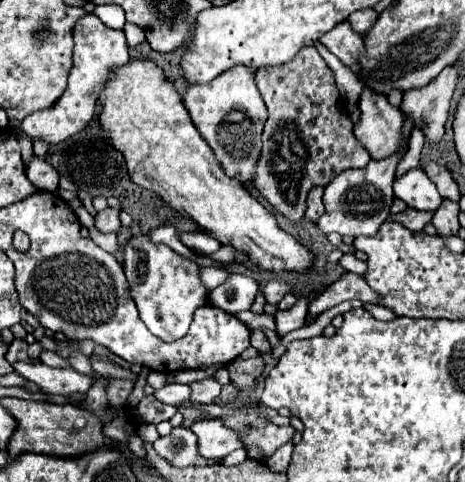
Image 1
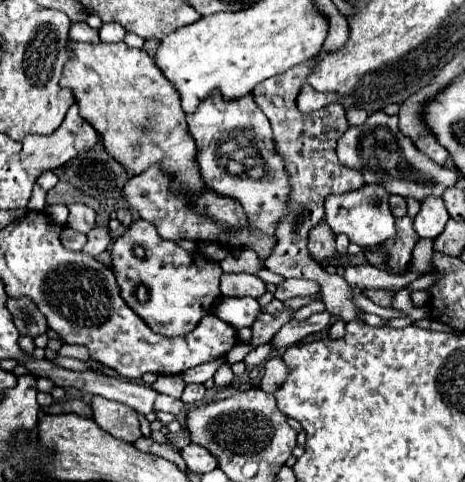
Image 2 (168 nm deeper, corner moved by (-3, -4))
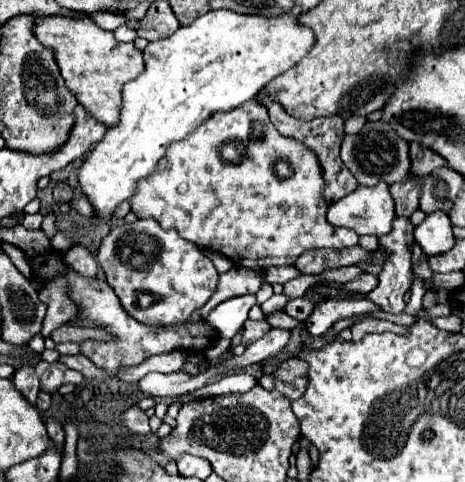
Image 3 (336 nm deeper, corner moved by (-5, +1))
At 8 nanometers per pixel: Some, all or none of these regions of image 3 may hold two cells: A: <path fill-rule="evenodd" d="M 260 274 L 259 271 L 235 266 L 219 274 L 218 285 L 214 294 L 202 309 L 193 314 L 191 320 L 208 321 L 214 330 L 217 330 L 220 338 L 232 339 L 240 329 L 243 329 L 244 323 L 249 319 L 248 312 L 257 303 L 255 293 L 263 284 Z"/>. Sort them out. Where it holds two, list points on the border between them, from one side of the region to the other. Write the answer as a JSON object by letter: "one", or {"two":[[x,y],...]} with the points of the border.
{"A":{"two":[[254,294],[246,293],[221,300],[208,313],[205,319]]}}

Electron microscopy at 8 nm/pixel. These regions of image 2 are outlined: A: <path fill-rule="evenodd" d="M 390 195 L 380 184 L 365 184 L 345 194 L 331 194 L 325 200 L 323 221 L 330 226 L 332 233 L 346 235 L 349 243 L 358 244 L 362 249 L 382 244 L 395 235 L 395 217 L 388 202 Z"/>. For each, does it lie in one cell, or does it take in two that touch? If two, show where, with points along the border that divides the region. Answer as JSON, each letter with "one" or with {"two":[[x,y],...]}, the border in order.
{"A":"one"}

